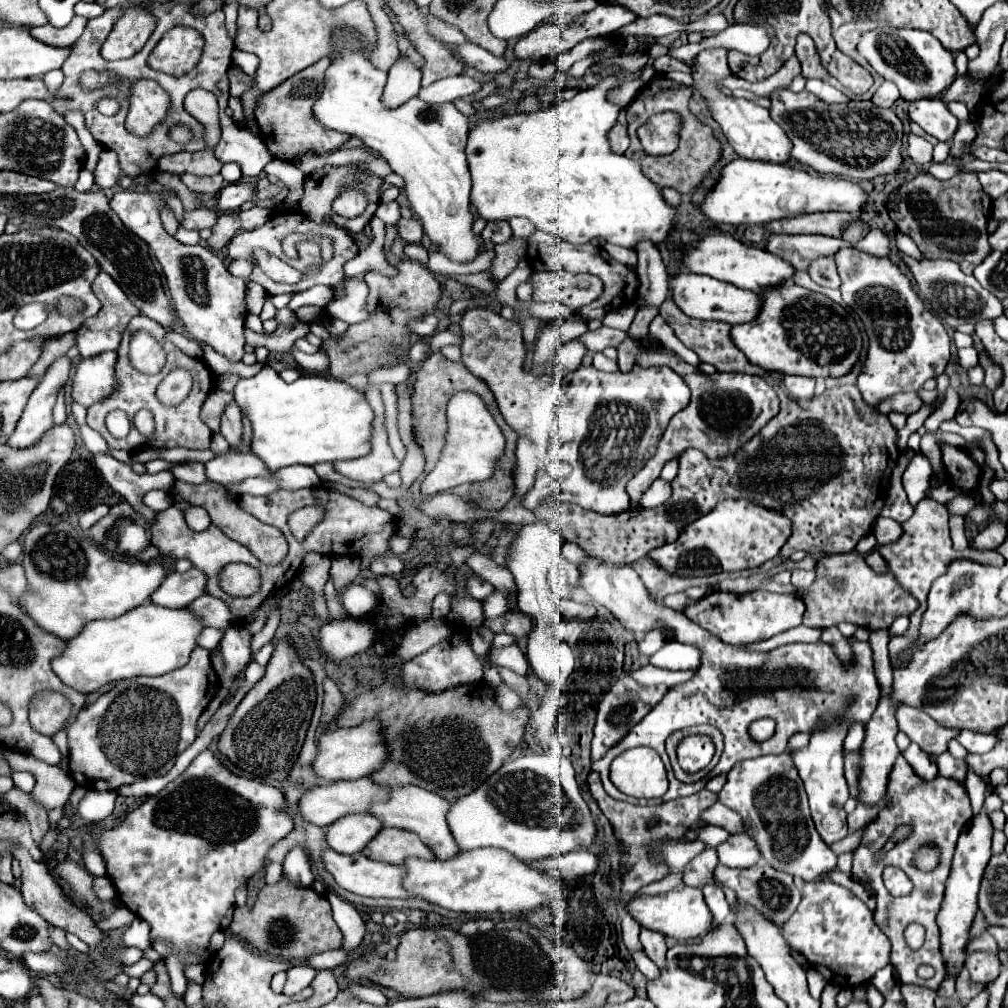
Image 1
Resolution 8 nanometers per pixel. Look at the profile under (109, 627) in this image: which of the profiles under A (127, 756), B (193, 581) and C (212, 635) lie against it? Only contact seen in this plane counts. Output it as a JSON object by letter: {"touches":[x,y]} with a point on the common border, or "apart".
{"A":{"touches":[163,673]},"B":{"touches":[167,607]},"C":{"touches":[198,636]}}

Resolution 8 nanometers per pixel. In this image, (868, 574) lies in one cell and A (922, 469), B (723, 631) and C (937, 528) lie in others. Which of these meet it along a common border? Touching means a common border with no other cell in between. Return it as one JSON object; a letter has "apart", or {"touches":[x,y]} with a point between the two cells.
{"A":"apart","B":{"touches":[804,610]},"C":{"touches":[905,590]}}

